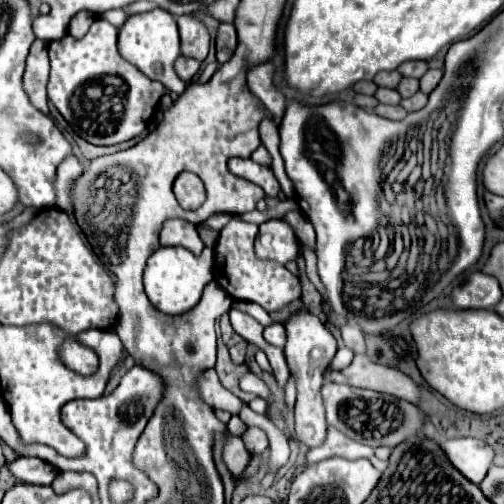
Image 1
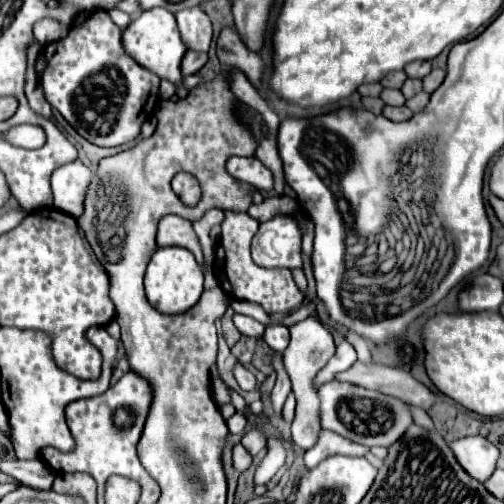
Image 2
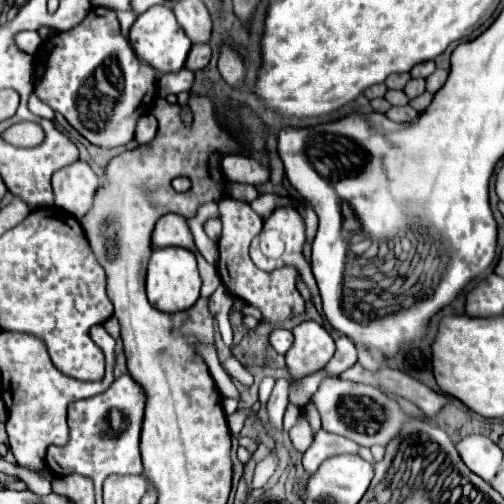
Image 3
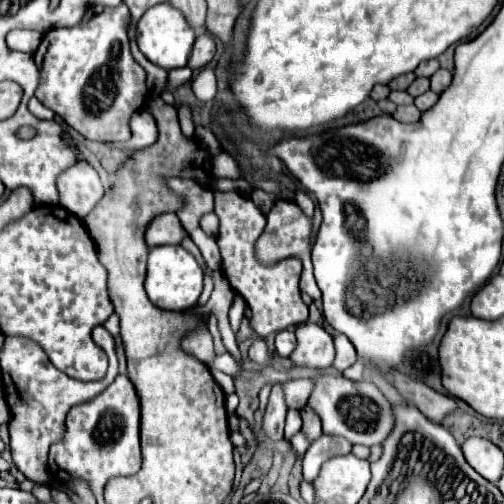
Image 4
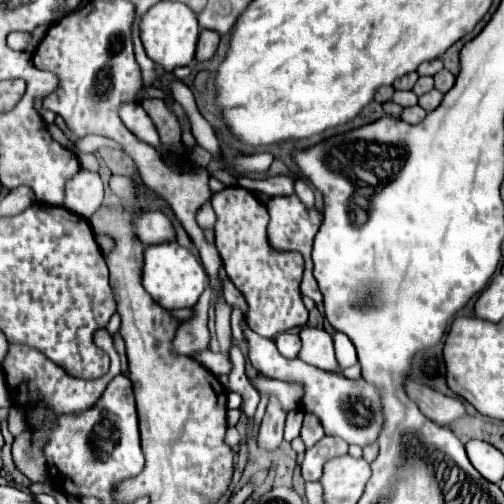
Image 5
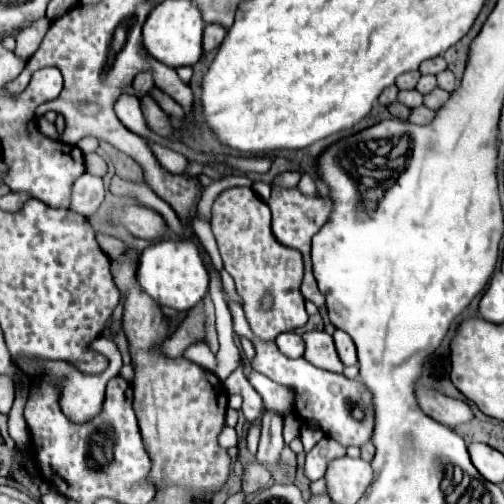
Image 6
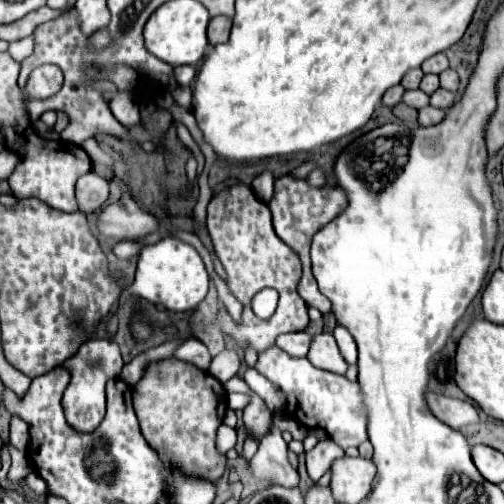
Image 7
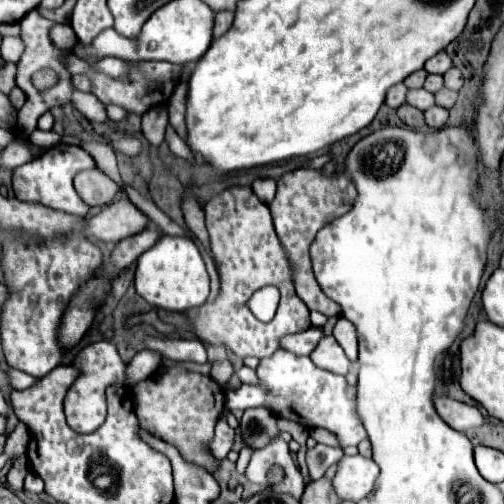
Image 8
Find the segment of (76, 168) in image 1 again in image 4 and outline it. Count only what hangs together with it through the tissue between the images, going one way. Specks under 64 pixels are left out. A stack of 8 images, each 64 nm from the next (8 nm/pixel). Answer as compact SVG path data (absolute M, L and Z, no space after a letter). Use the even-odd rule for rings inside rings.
M78 160L72 168L62 172L56 180L56 186L60 192L58 204L80 220L104 196L104 186L98 178L98 172L84 160Z

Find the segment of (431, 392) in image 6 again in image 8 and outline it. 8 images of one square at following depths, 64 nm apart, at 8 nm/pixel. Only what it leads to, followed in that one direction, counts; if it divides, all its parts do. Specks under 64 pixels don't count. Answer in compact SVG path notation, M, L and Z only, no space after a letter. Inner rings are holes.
M434 396L434 408L448 426L460 432L464 432L466 428L476 428L484 424L484 418L476 406L452 400L448 396Z

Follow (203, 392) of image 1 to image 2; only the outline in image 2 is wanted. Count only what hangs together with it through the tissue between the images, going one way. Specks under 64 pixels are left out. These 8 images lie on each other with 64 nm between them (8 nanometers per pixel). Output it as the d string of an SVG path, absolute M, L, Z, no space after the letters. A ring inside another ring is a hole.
M212 376L210 378L210 392L212 392L212 398L214 398L214 402L218 406L224 406L224 404L230 404L232 402L228 386L218 376Z

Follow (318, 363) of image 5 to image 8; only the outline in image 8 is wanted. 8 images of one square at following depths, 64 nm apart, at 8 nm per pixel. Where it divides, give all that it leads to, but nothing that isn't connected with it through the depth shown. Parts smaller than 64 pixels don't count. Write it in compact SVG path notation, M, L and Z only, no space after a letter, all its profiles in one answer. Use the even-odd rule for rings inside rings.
M324 336L320 344L314 348L314 352L310 354L310 360L318 368L334 372L334 374L348 374L350 370L350 360L346 358L344 350L340 348L334 336Z

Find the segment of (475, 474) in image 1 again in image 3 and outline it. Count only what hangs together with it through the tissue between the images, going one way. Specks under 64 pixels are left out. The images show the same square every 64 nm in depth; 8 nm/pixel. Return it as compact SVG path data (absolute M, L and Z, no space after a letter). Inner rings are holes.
M466 436L456 444L462 462L482 480L490 482L502 464L502 450L486 436Z

